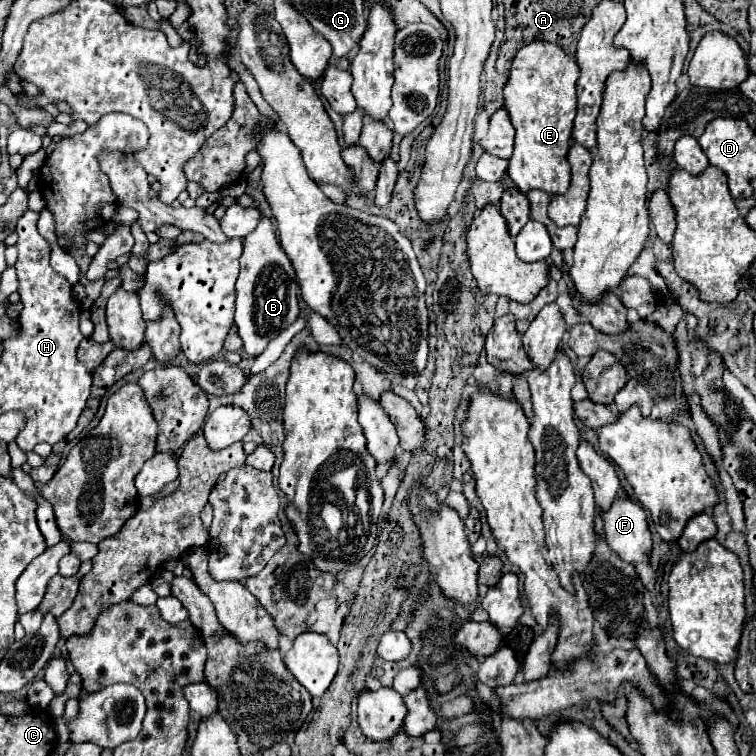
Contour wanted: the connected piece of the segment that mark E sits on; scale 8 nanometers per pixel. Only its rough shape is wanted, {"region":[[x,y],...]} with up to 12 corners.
{"region":[[532,41],[504,87],[508,175],[562,195],[580,69]]}

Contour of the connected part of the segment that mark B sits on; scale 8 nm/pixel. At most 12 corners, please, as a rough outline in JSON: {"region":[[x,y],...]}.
{"region":[[272,221],[244,237],[236,325],[258,357],[296,321],[298,279]]}

